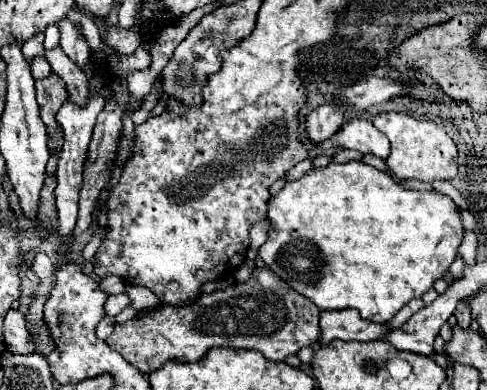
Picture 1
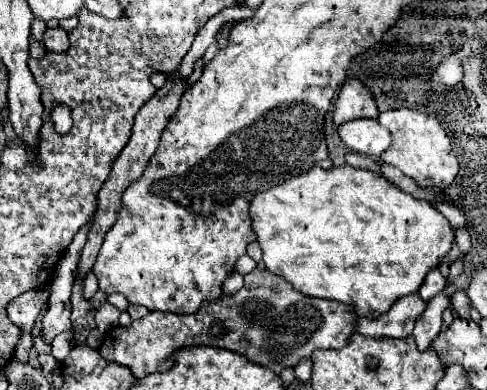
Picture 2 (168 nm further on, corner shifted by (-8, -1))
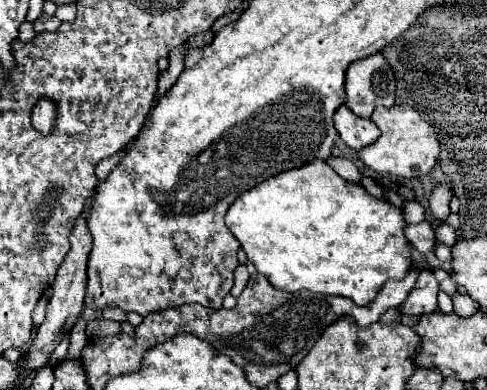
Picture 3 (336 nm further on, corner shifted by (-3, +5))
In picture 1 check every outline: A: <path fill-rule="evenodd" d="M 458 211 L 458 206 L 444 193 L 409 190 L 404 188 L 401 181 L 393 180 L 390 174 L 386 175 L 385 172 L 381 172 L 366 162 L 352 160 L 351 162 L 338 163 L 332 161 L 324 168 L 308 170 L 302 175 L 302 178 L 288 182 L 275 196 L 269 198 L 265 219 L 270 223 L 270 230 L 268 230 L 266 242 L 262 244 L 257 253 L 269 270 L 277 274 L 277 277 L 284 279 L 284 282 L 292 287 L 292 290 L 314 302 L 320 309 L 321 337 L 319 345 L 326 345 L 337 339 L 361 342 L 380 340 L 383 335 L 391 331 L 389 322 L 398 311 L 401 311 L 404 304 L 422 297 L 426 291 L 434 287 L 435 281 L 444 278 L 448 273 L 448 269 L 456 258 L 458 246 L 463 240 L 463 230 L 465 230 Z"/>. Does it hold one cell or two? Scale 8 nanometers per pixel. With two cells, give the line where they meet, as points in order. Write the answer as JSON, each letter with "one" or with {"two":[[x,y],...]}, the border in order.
{"A":{"two":[[321,311],[352,308],[363,319],[388,323]]}}

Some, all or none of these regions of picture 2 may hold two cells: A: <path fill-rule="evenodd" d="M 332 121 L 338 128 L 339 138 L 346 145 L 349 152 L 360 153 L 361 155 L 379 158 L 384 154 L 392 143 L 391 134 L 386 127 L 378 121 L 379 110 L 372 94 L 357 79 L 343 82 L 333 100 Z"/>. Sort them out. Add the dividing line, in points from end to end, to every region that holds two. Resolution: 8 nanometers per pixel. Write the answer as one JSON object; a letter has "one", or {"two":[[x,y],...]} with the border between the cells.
{"A":{"two":[[376,118],[362,117],[350,119],[337,127]]}}

